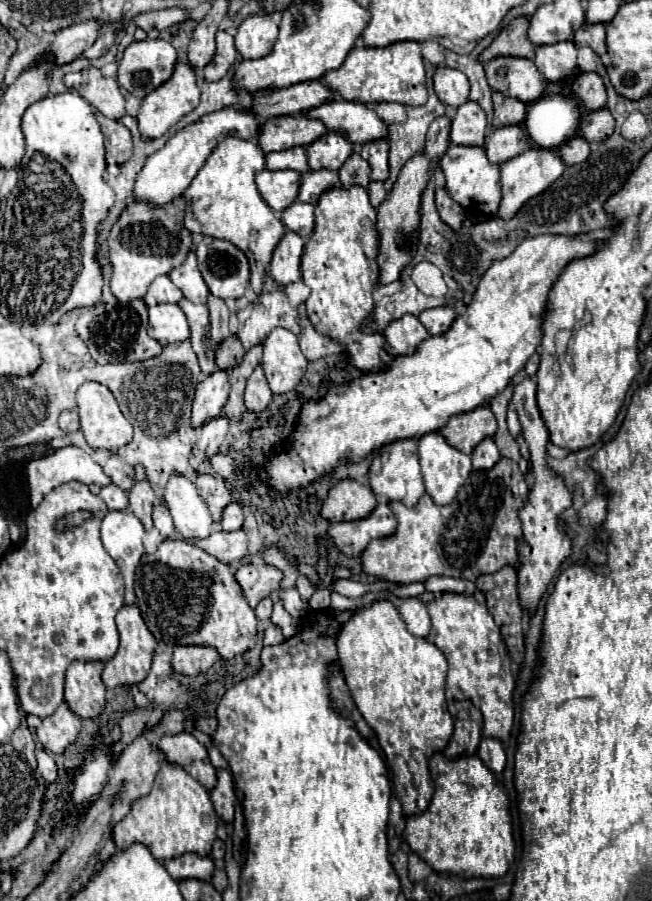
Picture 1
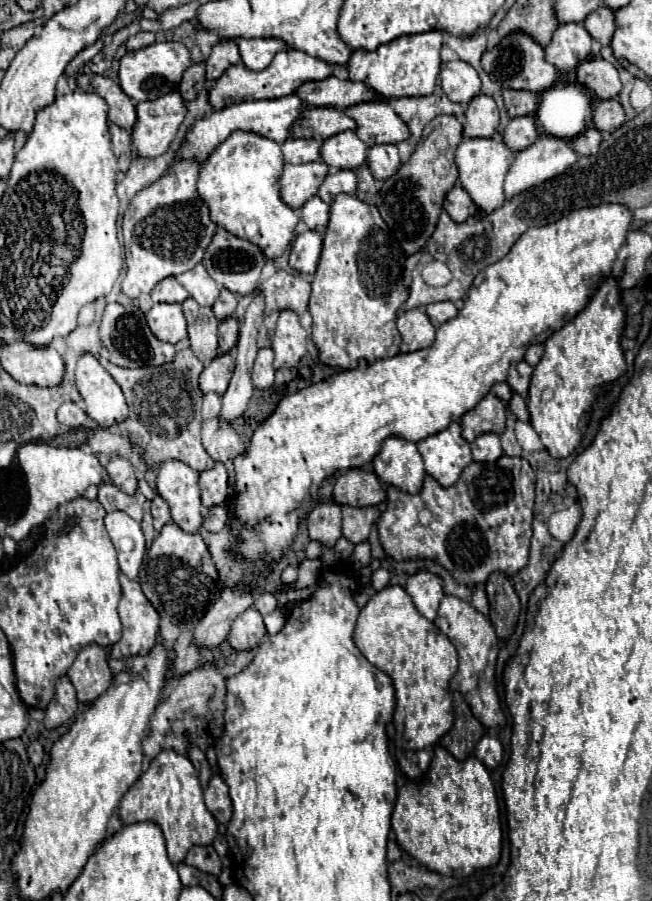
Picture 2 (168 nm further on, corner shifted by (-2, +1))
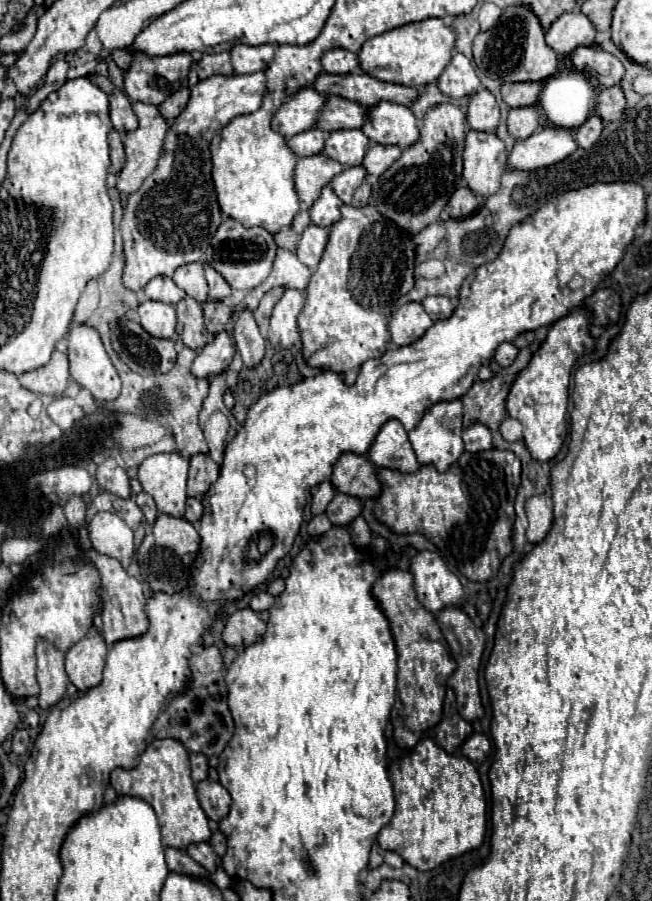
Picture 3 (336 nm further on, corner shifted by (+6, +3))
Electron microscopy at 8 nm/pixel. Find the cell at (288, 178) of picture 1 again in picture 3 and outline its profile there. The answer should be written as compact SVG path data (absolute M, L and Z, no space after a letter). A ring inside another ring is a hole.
M325 155L301 157L295 165L295 191L299 195L299 201L311 207L321 189L341 171L343 167Z

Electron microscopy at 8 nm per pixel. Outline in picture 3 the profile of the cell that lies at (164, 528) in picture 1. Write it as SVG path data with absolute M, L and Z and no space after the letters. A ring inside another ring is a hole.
M139 493L139 495L135 495L135 503L137 503L139 509L143 511L145 523L151 527L151 525L155 523L155 519L157 519L157 507L155 507L155 501L151 499L151 495Z

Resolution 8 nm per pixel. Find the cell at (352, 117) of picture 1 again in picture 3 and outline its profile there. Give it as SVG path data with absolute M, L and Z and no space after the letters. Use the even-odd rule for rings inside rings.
M377 103L367 109L363 133L381 145L397 145L401 149L411 147L419 139L419 125L413 111L397 103Z

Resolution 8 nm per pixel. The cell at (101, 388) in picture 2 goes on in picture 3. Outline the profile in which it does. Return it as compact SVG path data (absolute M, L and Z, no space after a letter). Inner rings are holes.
M75 325L73 331L69 333L69 367L71 367L71 377L83 387L87 389L93 399L103 399L103 401L113 401L119 397L121 393L121 381L119 375L115 371L115 367L111 365L103 343L99 339L99 333L87 325Z

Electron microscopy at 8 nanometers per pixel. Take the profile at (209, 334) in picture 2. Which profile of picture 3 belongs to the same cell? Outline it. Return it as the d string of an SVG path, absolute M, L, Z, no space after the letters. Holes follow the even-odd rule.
M185 297L175 305L175 309L177 309L177 333L181 341L189 349L201 351L211 341L211 335L207 333L203 323L201 303L197 303L191 297Z

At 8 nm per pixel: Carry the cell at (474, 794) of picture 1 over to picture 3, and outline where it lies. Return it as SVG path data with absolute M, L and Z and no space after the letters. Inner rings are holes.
M421 739L411 755L389 767L395 789L395 815L379 831L377 843L395 851L419 871L431 871L441 863L481 847L487 829L485 795L479 773L465 757L449 755L431 739Z

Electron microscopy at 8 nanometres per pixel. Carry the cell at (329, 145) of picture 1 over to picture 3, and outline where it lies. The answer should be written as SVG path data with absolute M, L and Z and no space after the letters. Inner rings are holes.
M341 129L327 133L323 155L343 163L343 167L361 165L365 151L369 149L371 141L363 135L361 129Z

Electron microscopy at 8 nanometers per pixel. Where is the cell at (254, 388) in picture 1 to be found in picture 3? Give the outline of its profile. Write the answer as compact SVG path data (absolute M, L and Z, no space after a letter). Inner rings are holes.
M239 311L233 313L233 337L237 343L237 349L243 357L243 363L247 369L257 367L261 359L265 357L265 339L259 333L259 327L253 319L251 311Z

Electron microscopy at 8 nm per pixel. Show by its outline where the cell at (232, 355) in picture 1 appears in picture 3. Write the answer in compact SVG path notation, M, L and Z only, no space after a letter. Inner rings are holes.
M207 301L203 303L203 311L205 311L205 327L209 333L217 335L221 333L227 323L231 321L231 305L227 301Z

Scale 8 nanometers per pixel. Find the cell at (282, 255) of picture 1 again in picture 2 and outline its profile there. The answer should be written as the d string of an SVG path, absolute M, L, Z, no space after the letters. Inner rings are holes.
M317 231L299 233L293 243L291 257L289 257L291 267L305 275L313 275L317 269L317 263L319 263L321 247L323 247L323 237Z

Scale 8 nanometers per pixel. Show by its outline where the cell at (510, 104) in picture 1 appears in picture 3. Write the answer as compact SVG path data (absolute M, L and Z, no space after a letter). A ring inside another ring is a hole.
M505 83L501 87L503 103L511 109L535 105L537 95L541 91L541 83Z

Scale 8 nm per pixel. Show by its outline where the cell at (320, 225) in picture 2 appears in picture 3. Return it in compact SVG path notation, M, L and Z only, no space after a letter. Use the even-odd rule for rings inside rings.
M323 187L319 199L309 207L311 223L317 227L331 227L335 221L339 221L341 205L341 199L331 191L331 187Z

